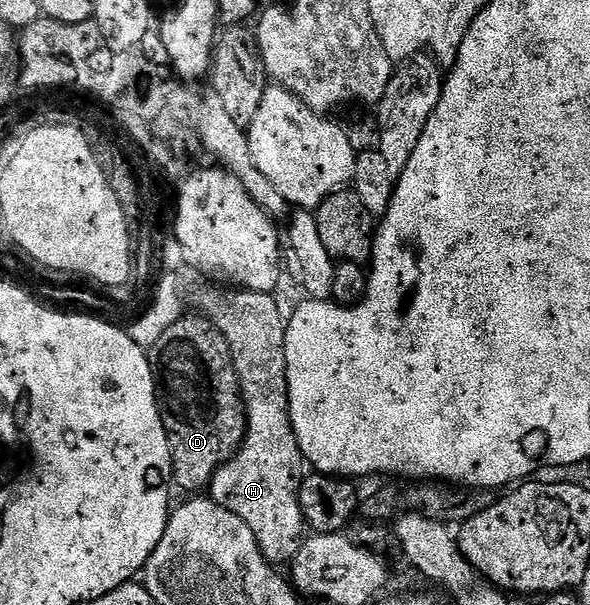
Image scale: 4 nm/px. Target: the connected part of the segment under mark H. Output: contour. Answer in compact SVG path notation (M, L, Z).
M223 288L205 292L201 296L200 311L217 329L222 341L233 355L233 365L237 371L237 382L241 386L241 403L245 406L245 431L243 443L215 475L208 481L207 492L219 506L231 510L251 528L259 550L270 564L282 566L290 563L301 548L305 534L305 523L298 502L298 490L305 477L305 459L298 446L293 423L289 418L289 392L286 390L285 358L285 316L272 293L247 291L245 289Z

